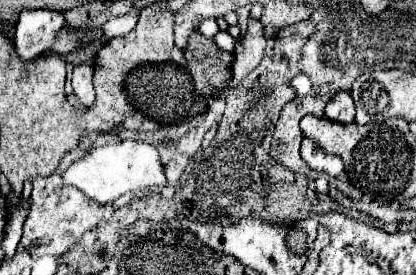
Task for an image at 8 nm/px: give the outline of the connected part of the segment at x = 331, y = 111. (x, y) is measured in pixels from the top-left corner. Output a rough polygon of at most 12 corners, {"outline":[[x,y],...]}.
{"outline":[[338,92],[326,106],[326,118],[354,122],[354,102]]}

